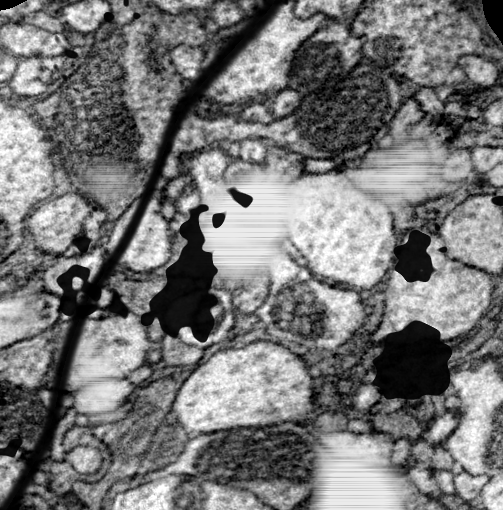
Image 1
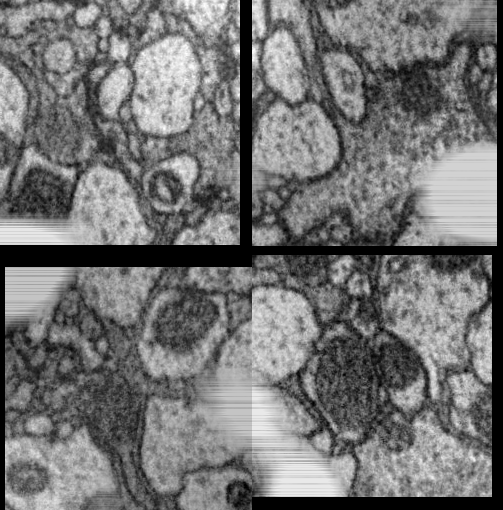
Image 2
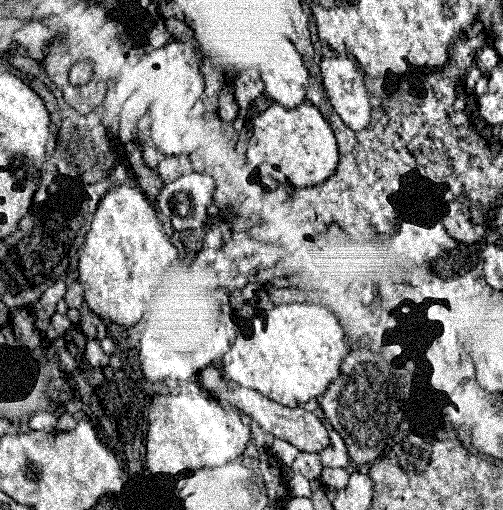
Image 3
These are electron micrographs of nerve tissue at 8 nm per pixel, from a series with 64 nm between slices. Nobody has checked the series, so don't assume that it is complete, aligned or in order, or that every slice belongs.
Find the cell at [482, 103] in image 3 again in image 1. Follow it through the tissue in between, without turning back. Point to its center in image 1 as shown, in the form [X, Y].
[23, 39]

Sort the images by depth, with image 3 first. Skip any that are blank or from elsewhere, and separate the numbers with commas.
3, 2, 1

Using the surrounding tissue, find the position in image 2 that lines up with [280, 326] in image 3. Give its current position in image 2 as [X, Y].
[261, 306]

